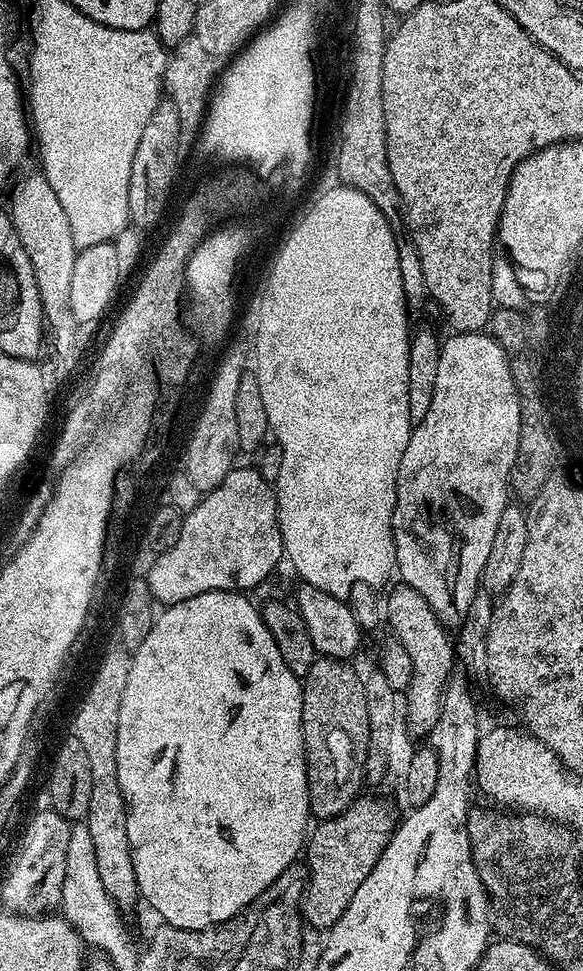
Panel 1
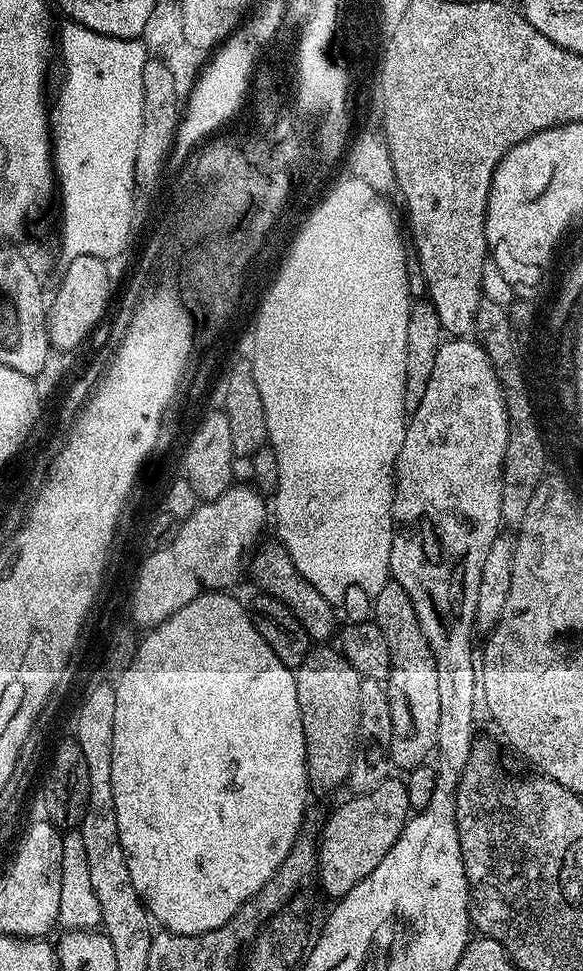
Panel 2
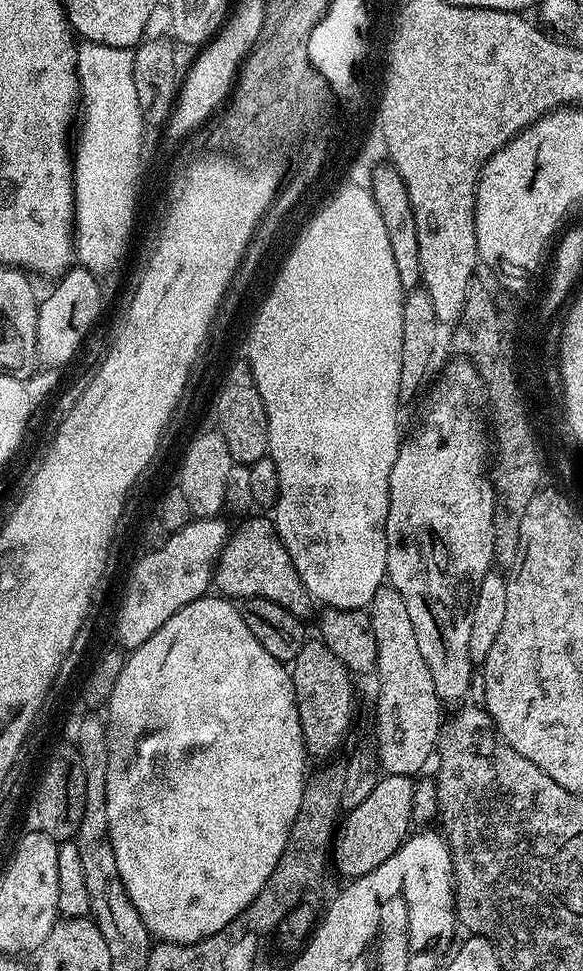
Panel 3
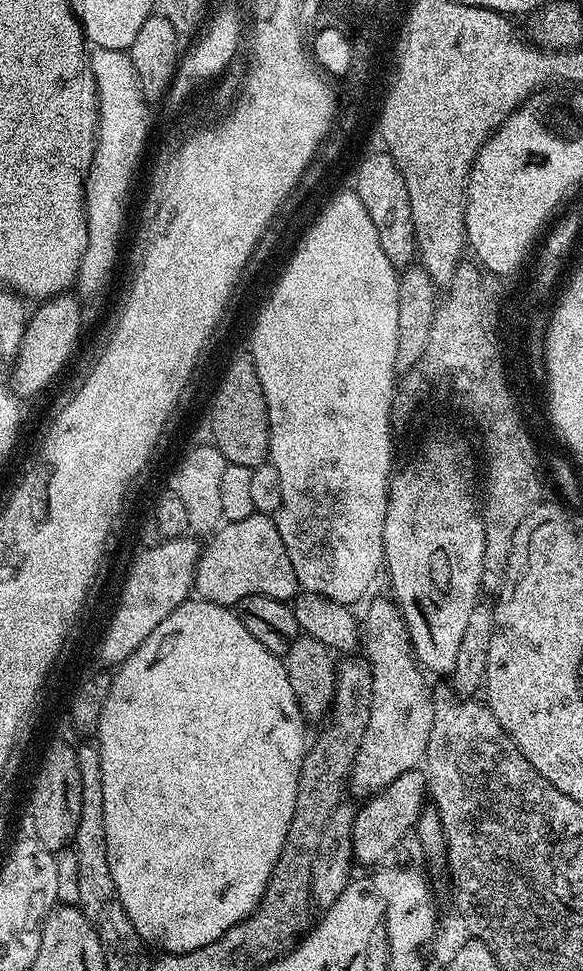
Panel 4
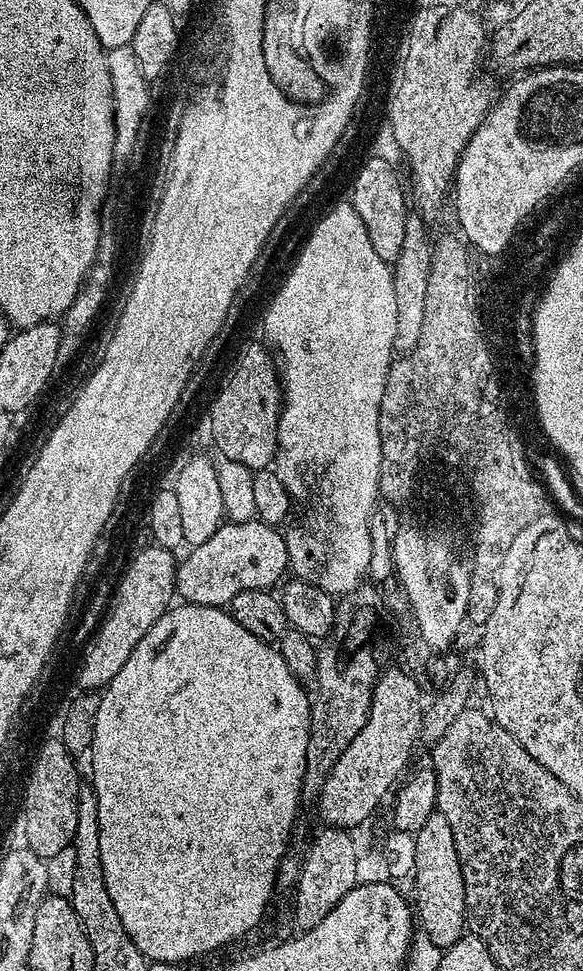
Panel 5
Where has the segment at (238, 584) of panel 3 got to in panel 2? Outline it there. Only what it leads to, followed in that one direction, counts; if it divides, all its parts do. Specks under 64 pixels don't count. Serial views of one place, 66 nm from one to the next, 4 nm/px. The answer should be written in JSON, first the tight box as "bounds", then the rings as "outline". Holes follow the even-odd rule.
{"bounds":[250,542,338,642],"outline":[[[273,542],[269,548],[263,548],[261,547],[250,560],[250,572],[252,568],[252,576],[256,579],[257,586],[260,587],[257,589],[261,593],[282,601],[292,611],[294,618],[302,622],[302,626],[308,632],[309,641],[328,642],[332,635],[333,639],[338,632],[338,627],[336,628],[338,612],[334,605],[326,602],[326,598],[322,598],[322,594],[318,594],[318,590],[314,590],[314,586],[310,586],[310,582],[306,582],[302,574],[298,574],[298,566],[294,566],[290,554],[284,547]]]}

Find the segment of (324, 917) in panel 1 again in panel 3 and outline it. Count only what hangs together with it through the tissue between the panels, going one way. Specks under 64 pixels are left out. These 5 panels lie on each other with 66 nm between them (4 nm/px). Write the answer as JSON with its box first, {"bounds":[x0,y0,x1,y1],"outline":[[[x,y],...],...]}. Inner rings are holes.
{"bounds":[330,774,413,878],"outline":[[[402,774],[381,775],[370,794],[339,821],[330,853],[334,868],[337,868],[344,878],[355,878],[370,874],[370,870],[382,866],[382,862],[393,856],[408,839],[413,827],[413,806],[413,777]]]}

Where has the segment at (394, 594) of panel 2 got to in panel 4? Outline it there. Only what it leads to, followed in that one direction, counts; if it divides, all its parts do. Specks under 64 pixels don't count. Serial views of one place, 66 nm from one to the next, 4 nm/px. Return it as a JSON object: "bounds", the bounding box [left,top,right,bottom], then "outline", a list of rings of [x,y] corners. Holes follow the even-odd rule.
{"bounds":[350,595,436,798],"outline":[[[387,595],[375,596],[367,601],[369,604],[364,616],[362,612],[362,652],[368,655],[366,663],[372,670],[370,722],[366,726],[366,734],[362,734],[362,746],[358,746],[358,754],[354,758],[350,773],[350,788],[362,796],[361,798],[368,798],[380,792],[390,786],[390,782],[394,782],[398,774],[406,774],[406,770],[420,768],[425,763],[430,730],[436,717],[436,704],[434,699],[432,700],[431,690],[428,689],[429,677],[412,651],[412,639],[408,636],[408,627],[400,612],[400,605]]]}

